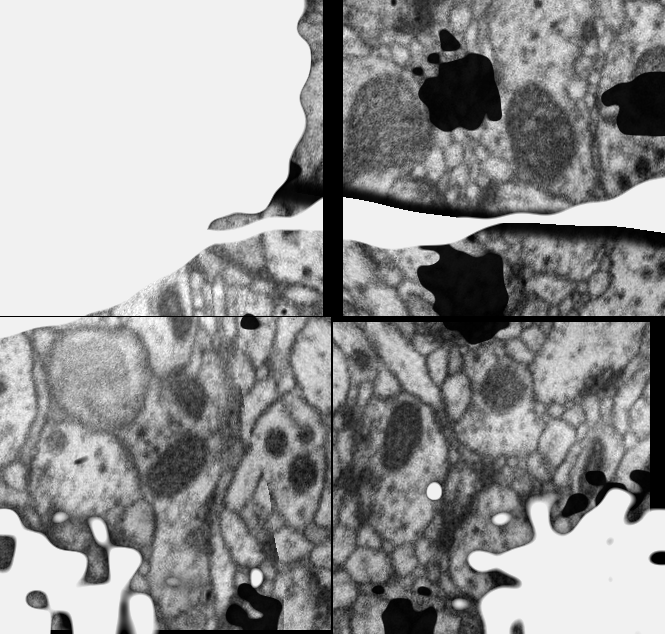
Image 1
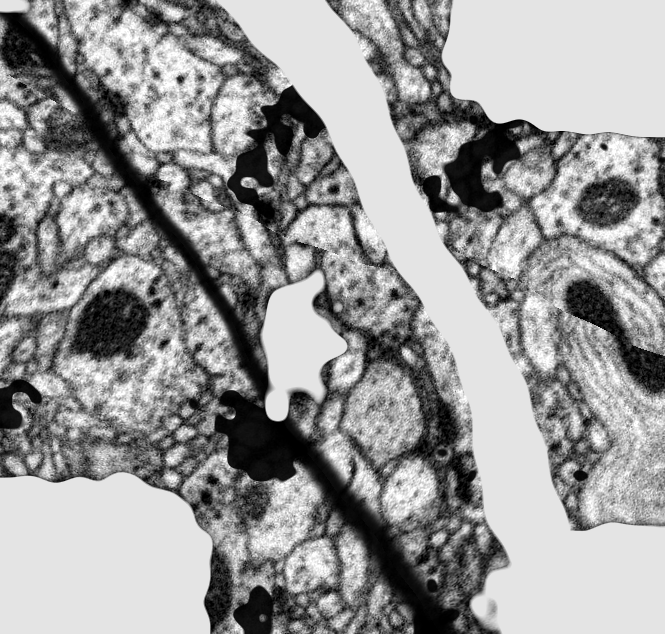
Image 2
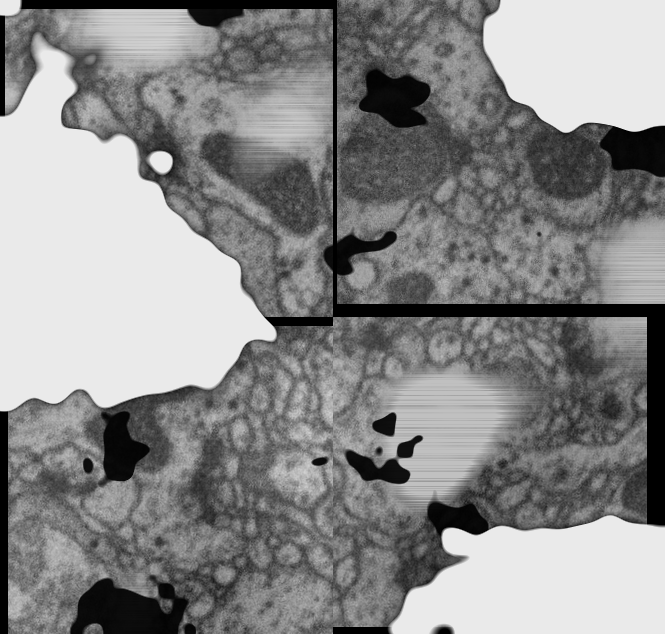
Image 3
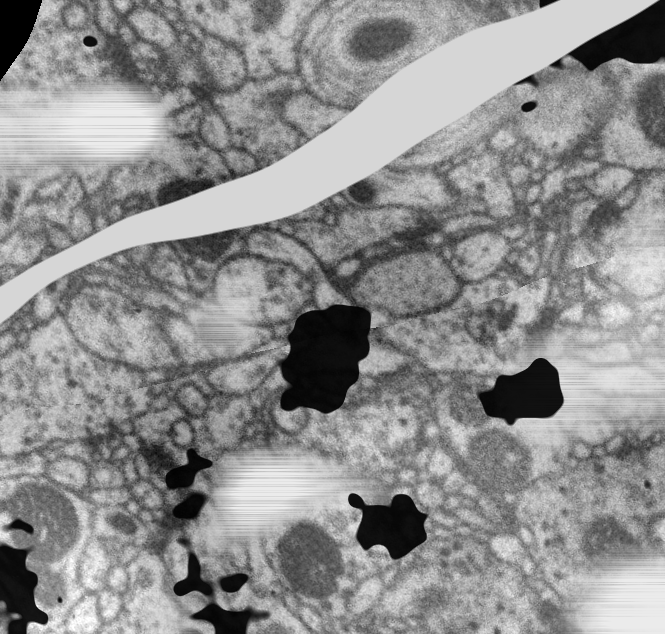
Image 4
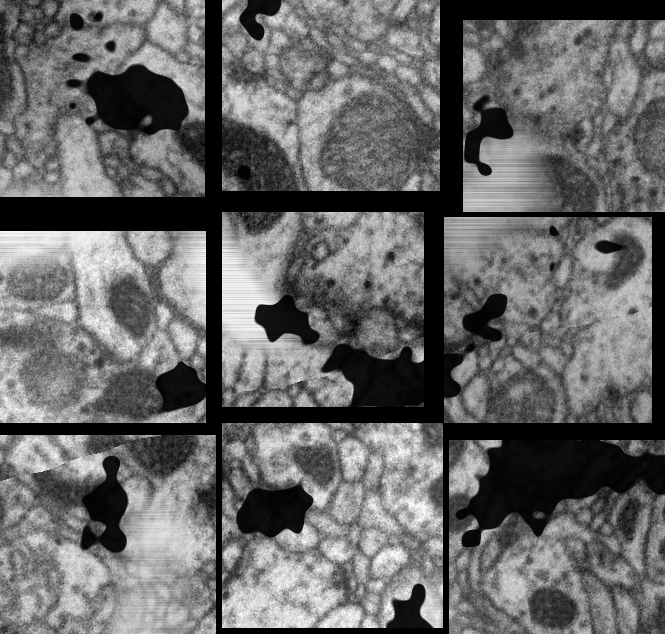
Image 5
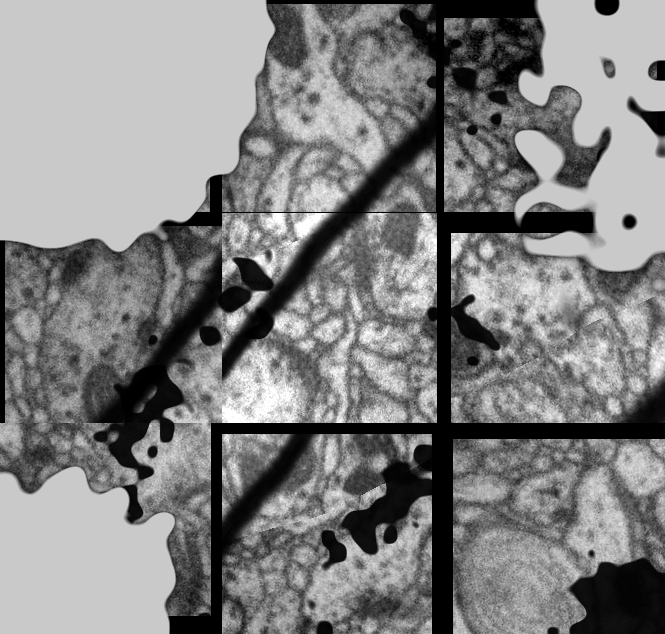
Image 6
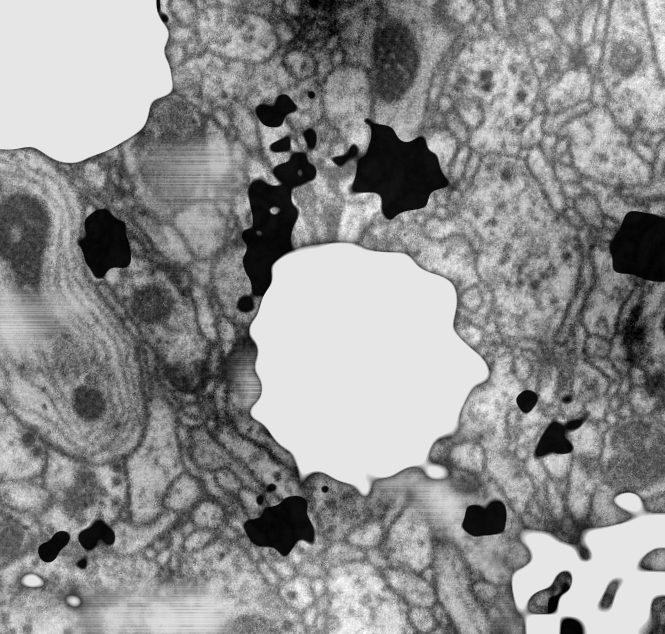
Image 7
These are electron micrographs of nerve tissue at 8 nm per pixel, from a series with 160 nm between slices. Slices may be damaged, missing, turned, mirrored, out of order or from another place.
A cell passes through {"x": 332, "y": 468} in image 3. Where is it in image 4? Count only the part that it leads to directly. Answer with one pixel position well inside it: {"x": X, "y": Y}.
{"x": 164, "y": 266}

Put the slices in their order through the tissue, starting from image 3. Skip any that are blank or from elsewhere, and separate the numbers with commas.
3, 5, 1, 6, 4, 2, 7

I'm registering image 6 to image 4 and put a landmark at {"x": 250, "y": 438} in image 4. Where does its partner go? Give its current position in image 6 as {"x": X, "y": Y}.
{"x": 235, "y": 555}

